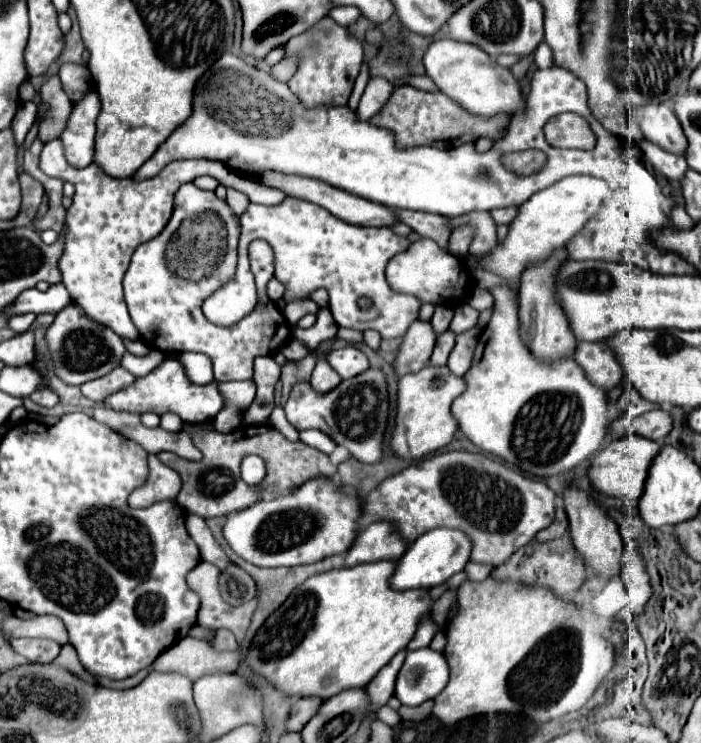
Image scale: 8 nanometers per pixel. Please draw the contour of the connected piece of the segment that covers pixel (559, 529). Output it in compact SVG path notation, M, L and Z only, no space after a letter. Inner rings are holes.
M557 507L557 513L555 513L555 521L543 529L539 535L537 535L537 541L551 541L551 539L557 539L557 537L563 537L569 529L569 521L567 521L567 513L563 507Z

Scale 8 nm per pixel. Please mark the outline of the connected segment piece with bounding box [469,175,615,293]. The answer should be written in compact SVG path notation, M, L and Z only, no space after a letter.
M571 175L555 185L535 193L529 201L525 201L519 207L519 215L515 221L509 225L507 239L495 247L495 253L491 253L485 261L479 261L477 257L469 255L469 263L473 267L483 265L485 269L491 269L493 273L499 273L509 281L509 287L517 293L519 277L527 265L543 261L547 255L551 255L555 249L565 247L575 233L583 229L583 225L597 213L599 205L611 200L613 196L613 187L605 183L603 179L591 177L591 175Z

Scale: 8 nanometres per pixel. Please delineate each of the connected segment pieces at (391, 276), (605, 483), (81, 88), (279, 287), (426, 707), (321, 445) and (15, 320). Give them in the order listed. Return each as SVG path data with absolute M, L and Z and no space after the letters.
M419 239L405 253L399 253L389 261L387 283L391 285L391 289L399 293L409 293L419 297L421 303L451 307L465 299L469 277L463 263L457 257L439 249L439 245L435 245L435 241L431 239Z
M629 433L627 437L615 439L615 441L611 441L609 447L595 453L591 467L589 467L589 479L597 491L611 495L611 497L627 497L635 503L643 495L649 465L659 455L659 451L661 451L661 443L645 439L635 433Z
M67 63L61 67L59 71L59 77L61 77L61 83L63 83L63 89L65 93L69 95L69 99L73 103L81 101L89 91L91 91L91 75L89 75L89 69L81 67L81 65L73 65L73 63Z
M271 279L269 285L267 285L267 295L271 301L281 301L283 299L283 293L285 293L285 285L277 279Z
M427 701L419 707L401 707L399 709L399 715L403 717L403 721L413 721L413 723L419 723L419 721L425 721L429 715L431 715L431 709L433 709L433 701Z
M301 431L301 441L319 449L319 451L323 451L323 453L327 453L327 455L331 455L333 449L337 447L335 441L331 441L331 437L327 437L321 431Z
M33 313L13 315L13 317L7 321L7 325L9 325L9 329L13 329L15 333L25 333L25 331L33 325L33 321L35 321L35 315L33 315Z

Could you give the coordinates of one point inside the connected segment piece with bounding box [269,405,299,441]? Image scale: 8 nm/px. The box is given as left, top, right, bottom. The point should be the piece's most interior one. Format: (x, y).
(278, 420)

